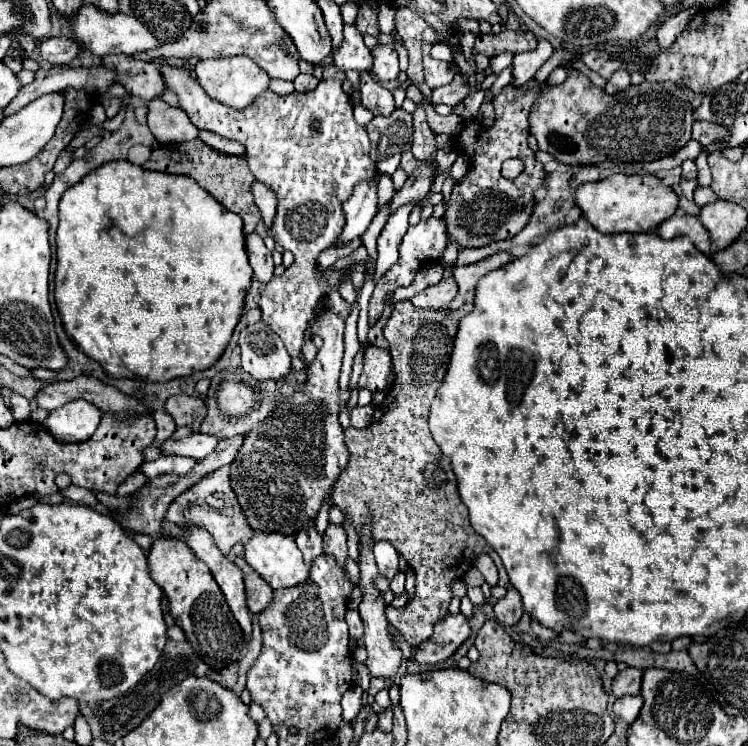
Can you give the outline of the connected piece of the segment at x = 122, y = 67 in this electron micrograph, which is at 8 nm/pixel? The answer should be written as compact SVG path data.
M107 55L103 57L107 67L117 67L121 71L121 85L143 101L159 99L165 91L165 79L155 63L143 63L129 55Z

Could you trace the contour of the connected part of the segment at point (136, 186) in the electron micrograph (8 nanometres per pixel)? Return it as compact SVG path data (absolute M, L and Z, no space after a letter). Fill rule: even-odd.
M117 161L117 163L105 163L105 167L99 167L97 171L91 171L81 179L81 183L73 185L59 203L59 224L57 227L57 269L55 269L55 305L59 311L59 317L63 321L65 333L77 343L77 347L95 359L107 377L127 377L127 379L145 379L149 383L165 383L175 377L185 377L195 371L209 369L217 363L225 347L229 345L231 333L241 317L243 311L243 299L249 291L251 283L251 265L247 261L245 251L245 235L241 231L241 217L233 215L231 211L225 211L221 203L213 199L201 185L197 185L195 179L189 177L177 177L177 175L165 175L165 173L153 173L143 171L139 165L133 165L129 161Z

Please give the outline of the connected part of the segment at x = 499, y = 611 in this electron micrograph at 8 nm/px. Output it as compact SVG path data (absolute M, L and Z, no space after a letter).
M513 587L507 589L507 595L505 595L503 599L499 599L493 609L495 609L497 621L499 621L501 625L509 625L509 627L511 627L511 625L517 625L519 619L521 619L521 615L523 615L521 597L519 597L519 593L517 593Z

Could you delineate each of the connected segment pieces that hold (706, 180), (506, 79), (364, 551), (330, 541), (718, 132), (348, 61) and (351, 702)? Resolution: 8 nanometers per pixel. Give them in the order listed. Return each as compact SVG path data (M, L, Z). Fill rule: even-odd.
M702 152L695 160L698 167L697 182L699 186L710 186L712 183L711 169L707 163L707 156L708 154Z
M511 67L509 69L505 69L505 71L501 71L499 73L499 77L495 79L495 83L489 87L489 91L487 91L487 95L485 95L485 99L489 99L489 101L493 101L493 97L507 85L507 83L511 83Z
M365 527L363 537L361 537L361 551L359 551L361 553L361 563L359 563L361 583L359 583L359 587L365 595L361 605L359 605L359 613L361 613L361 619L365 623L365 633L363 633L363 645L367 649L365 665L369 669L369 677L391 679L397 673L403 655L401 655L401 649L395 645L395 641L389 635L389 623L385 619L385 601L379 597L379 591L373 587L373 579L379 575L379 571L377 571L377 565L373 563L373 553L371 551L373 551L373 543L371 543L371 535L369 535L369 527Z
M329 525L327 533L323 537L323 543L325 543L325 553L333 555L335 561L341 567L345 567L345 559L347 559L347 535L345 535L345 529Z
M695 121L691 137L697 139L701 145L717 143L717 139L725 139L725 127L709 121Z
M355 25L343 27L343 43L335 51L335 67L341 71L369 71L373 63L371 51L363 43L363 35L357 31Z
M353 685L345 695L343 695L343 719L345 721L353 721L357 717L357 713L361 711L363 703L361 703L361 693L363 689L359 685Z

